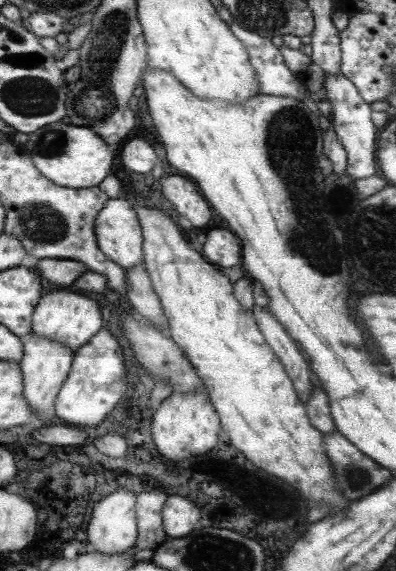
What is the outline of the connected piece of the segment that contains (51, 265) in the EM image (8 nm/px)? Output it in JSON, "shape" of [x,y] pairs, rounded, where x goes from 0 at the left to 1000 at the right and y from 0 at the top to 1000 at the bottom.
{"shape":[[[119,452],[76,461],[86,462],[91,476],[98,476],[106,487],[152,503],[182,501],[184,494],[220,473],[210,459],[184,455]]]}

